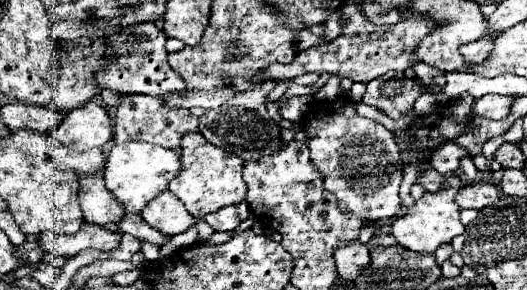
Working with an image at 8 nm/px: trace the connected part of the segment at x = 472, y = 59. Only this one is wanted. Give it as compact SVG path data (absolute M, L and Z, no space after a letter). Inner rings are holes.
M482 38L482 40L476 40L476 42L468 44L468 46L462 46L460 54L464 56L464 60L468 64L476 64L476 62L482 62L484 58L488 58L490 50L492 50L490 38Z

